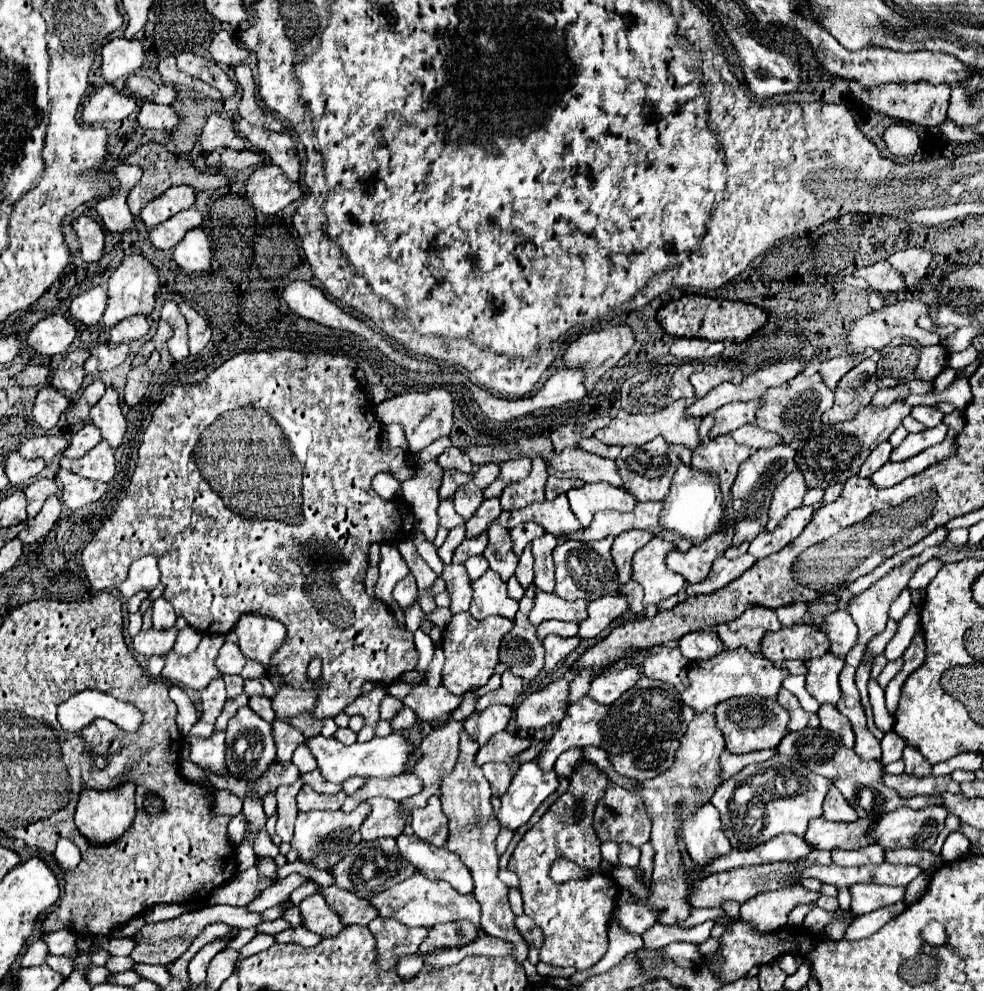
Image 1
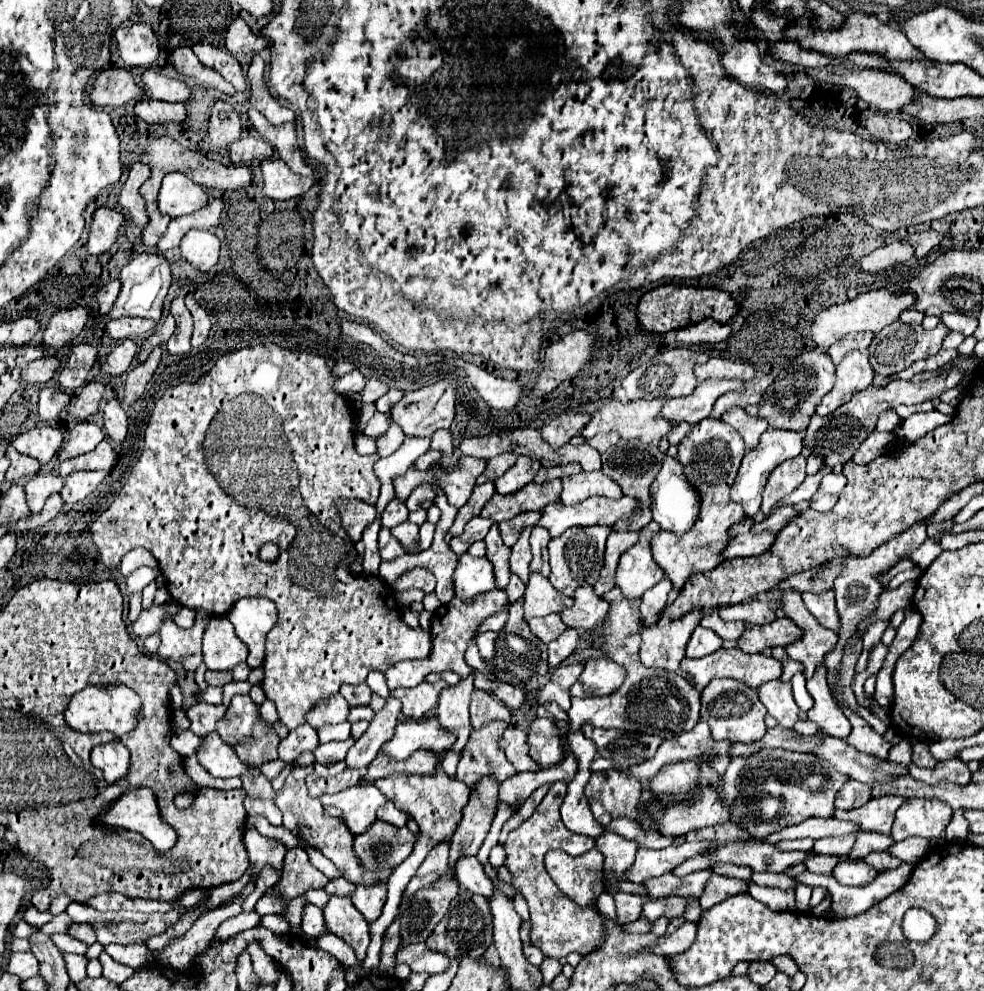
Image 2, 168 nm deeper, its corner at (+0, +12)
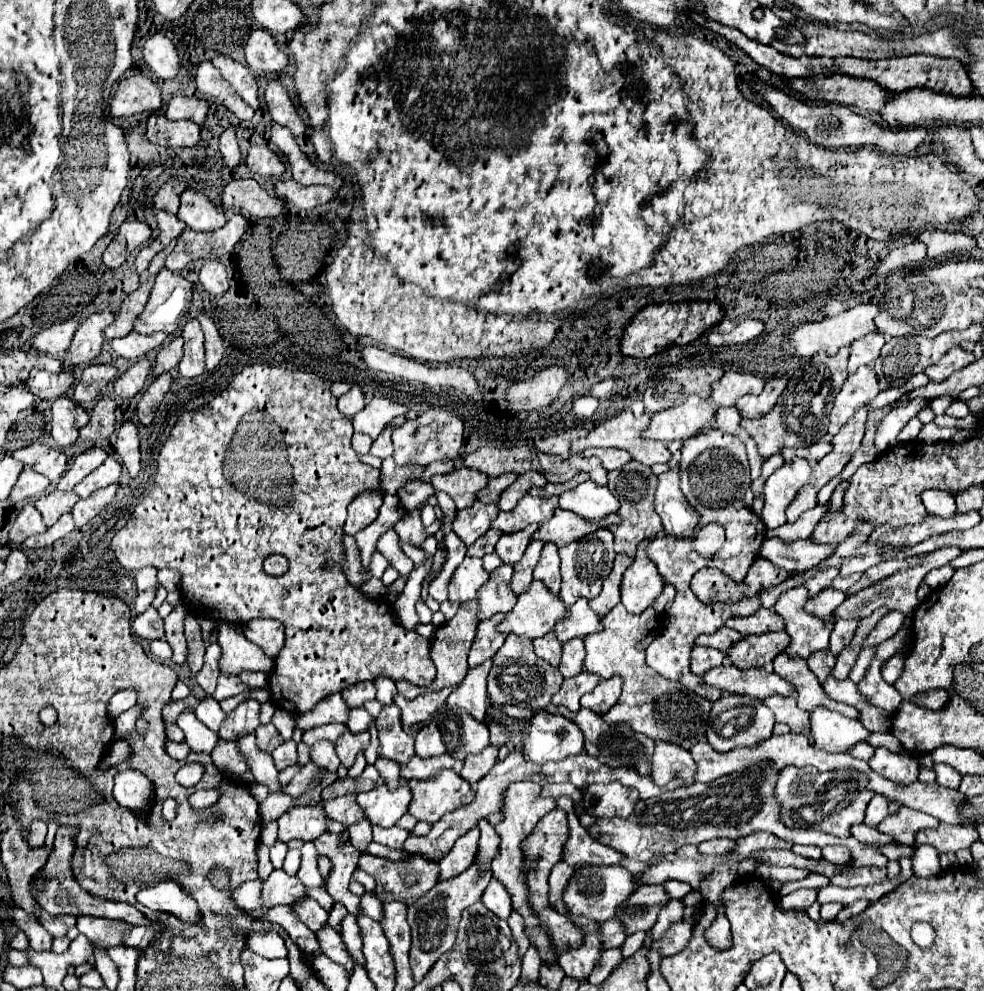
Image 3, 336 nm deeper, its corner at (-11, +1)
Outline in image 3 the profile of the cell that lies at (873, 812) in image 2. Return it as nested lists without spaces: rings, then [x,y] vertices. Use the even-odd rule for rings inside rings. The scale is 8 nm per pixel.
[[[900,807],[894,815],[888,815],[882,819],[876,829],[890,835],[898,845],[914,845],[914,835],[920,829],[932,829],[938,827],[938,819],[924,813],[916,811],[910,807]]]

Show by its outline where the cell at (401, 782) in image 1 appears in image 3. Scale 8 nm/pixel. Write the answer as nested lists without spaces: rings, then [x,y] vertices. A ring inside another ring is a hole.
[[[414,755],[408,763],[404,763],[400,767],[400,775],[404,779],[425,780],[442,769],[452,769],[454,773],[460,773],[462,761],[454,759],[452,755],[438,755],[438,757],[430,757],[430,759],[420,759]]]

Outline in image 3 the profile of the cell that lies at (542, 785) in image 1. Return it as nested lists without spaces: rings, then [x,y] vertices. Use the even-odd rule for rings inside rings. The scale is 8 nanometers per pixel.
[[[540,711],[532,717],[532,721],[524,729],[524,755],[526,757],[540,757],[542,761],[560,761],[568,755],[578,755],[584,749],[584,735],[570,719],[562,715],[550,715]]]

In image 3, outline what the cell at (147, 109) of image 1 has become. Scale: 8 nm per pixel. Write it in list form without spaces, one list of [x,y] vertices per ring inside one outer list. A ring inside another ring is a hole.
[[[150,115],[148,139],[164,147],[190,147],[200,139],[200,125],[192,121],[168,121],[164,115]]]

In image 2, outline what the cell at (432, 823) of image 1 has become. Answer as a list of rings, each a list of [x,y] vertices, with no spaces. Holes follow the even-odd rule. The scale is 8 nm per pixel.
[[[439,768],[431,774],[393,774],[393,776],[387,776],[387,778],[381,778],[381,780],[375,780],[373,782],[381,792],[385,792],[385,796],[403,812],[407,812],[417,824],[419,824],[420,835],[417,838],[417,843],[413,848],[413,852],[403,861],[403,864],[399,864],[397,868],[393,870],[391,878],[387,880],[387,888],[389,888],[389,898],[383,906],[383,914],[379,916],[377,922],[371,924],[371,944],[369,944],[369,950],[367,950],[367,958],[365,958],[365,964],[363,964],[363,970],[367,974],[373,974],[377,972],[377,966],[379,966],[379,958],[381,958],[381,944],[383,944],[383,936],[385,936],[385,930],[389,928],[389,924],[393,922],[393,916],[397,916],[397,908],[399,908],[399,902],[401,902],[401,896],[411,880],[411,876],[417,872],[419,864],[423,862],[426,856],[436,845],[445,842],[447,836],[453,836],[459,820],[461,820],[461,812],[465,808],[465,804],[469,802],[469,786],[453,776],[445,776],[445,772]]]

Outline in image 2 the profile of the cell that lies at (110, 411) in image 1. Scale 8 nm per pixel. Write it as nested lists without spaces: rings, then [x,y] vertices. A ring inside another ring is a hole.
[[[109,400],[103,408],[103,420],[105,420],[105,432],[107,438],[121,444],[127,436],[127,414],[121,408],[119,400]]]

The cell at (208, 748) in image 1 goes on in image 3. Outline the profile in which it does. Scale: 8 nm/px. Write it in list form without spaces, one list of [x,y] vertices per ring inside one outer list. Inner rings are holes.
[[[206,697],[198,703],[198,707],[194,709],[196,717],[210,729],[210,731],[218,731],[226,713],[220,709],[220,705],[212,699],[212,697]]]

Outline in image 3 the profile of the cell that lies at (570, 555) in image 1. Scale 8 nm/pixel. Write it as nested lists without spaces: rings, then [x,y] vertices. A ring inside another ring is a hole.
[[[596,529],[594,533],[570,543],[560,549],[560,571],[562,571],[562,589],[560,599],[566,605],[576,603],[578,597],[594,599],[602,591],[602,581],[610,575],[616,551],[614,551],[614,535],[608,529]]]

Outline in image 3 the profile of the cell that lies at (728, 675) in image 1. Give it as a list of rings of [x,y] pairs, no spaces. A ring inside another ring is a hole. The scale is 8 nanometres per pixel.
[[[722,665],[708,671],[704,677],[706,685],[718,687],[728,693],[746,695],[752,699],[766,699],[770,695],[792,695],[794,687],[774,671],[766,671],[764,667],[754,669],[738,669],[734,665]]]

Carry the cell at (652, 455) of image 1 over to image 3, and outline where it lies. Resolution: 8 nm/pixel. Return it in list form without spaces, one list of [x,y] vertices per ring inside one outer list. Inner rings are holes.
[[[634,459],[628,461],[622,469],[608,473],[608,489],[616,495],[616,499],[620,499],[620,515],[624,515],[624,523],[610,527],[610,531],[614,533],[614,551],[616,553],[626,553],[626,555],[634,557],[636,547],[642,539],[658,537],[662,533],[662,523],[654,509],[656,487],[658,487],[658,475],[654,475],[650,467],[634,461]]]

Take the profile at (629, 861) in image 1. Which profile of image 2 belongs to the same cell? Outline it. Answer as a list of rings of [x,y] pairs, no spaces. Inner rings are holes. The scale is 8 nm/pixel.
[[[603,832],[601,836],[597,836],[595,848],[605,858],[605,870],[613,874],[623,874],[633,864],[637,854],[637,844],[625,840],[615,832]]]

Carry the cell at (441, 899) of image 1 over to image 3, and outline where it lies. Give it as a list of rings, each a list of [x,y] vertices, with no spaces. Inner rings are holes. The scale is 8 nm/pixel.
[[[474,827],[454,843],[450,853],[442,861],[438,861],[438,867],[440,867],[438,881],[446,881],[460,875],[464,867],[472,863],[472,855],[476,855],[476,847],[478,847],[478,837],[480,837],[480,831],[476,831]]]

